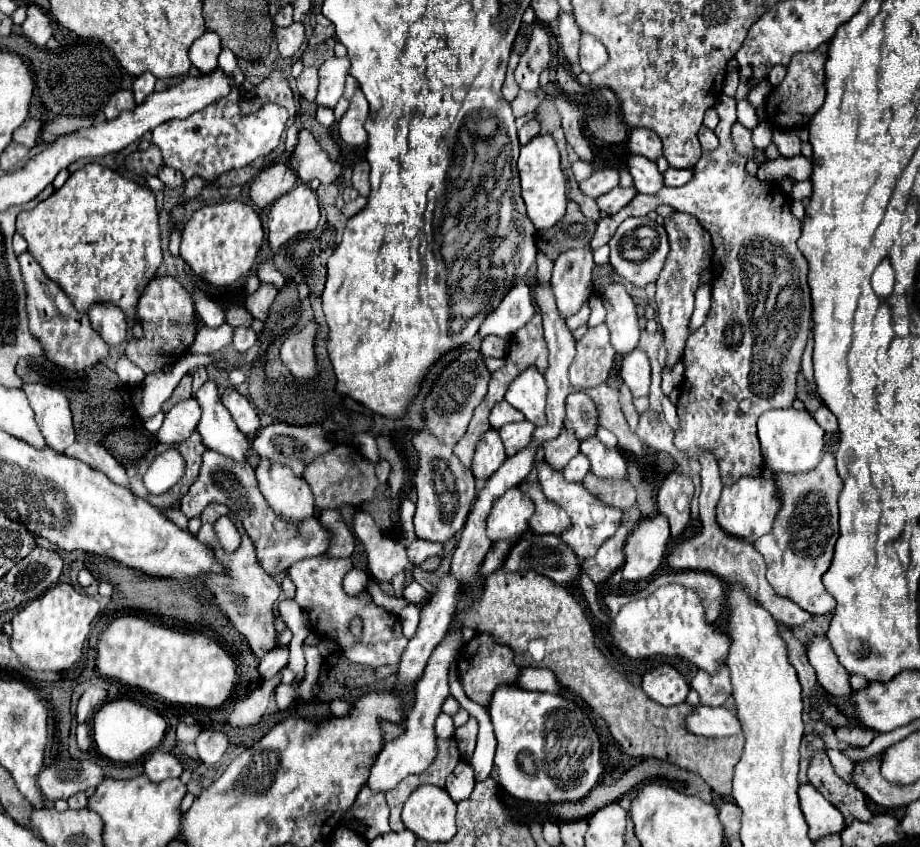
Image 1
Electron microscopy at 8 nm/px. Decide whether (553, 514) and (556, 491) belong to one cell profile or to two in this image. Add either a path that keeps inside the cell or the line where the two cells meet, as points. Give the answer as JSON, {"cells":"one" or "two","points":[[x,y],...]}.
{"cells":"two","points":[[538,480],[543,488],[544,496],[547,496],[548,500],[554,501],[557,505],[567,510],[571,520],[571,528],[566,530],[563,536]]}

